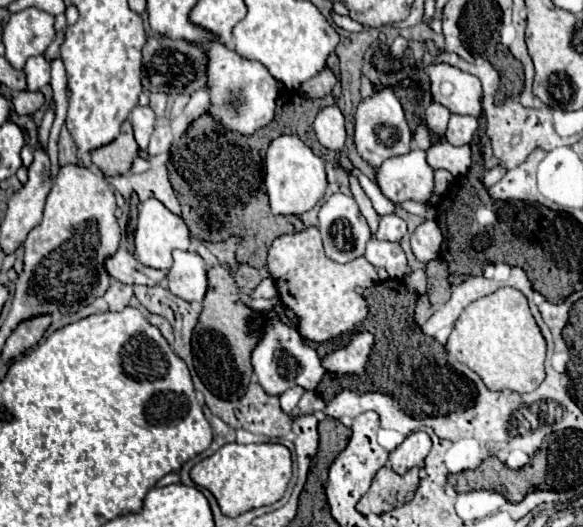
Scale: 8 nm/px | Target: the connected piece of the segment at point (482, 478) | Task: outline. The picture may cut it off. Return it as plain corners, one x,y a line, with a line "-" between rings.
496,456
482,460
474,470
464,470
454,476
456,492
494,490
504,494
510,502
520,502
526,496
526,466
518,470
506,468

